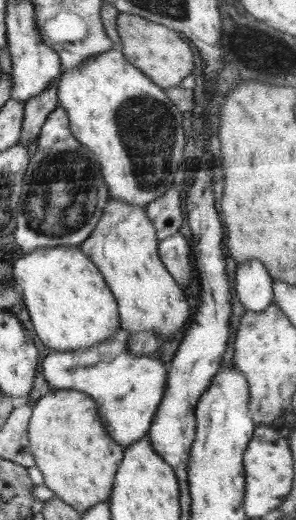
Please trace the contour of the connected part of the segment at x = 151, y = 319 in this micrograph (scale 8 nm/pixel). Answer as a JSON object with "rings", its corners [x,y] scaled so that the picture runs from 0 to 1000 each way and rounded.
{"rings":[[[368,381],[331,435],[267,475],[331,510],[399,579],[405,629],[443,644],[517,637],[557,658],[588,650],[584,638],[618,635],[618,623],[639,612],[639,585],[618,558],[551,508],[534,485],[537,467],[493,398]]]}

